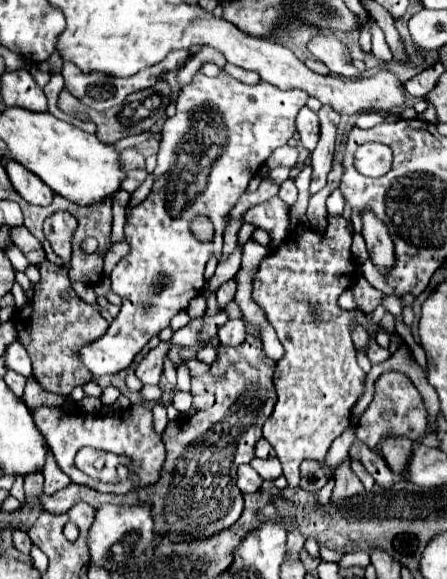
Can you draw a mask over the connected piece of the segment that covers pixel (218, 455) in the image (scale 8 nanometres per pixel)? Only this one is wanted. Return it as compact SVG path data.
M246 338L246 342L238 348L230 346L216 346L216 360L212 364L204 364L200 360L188 360L190 376L192 376L192 410L188 414L178 416L174 422L168 422L162 438L166 444L166 466L162 468L162 478L158 484L142 488L138 494L126 494L122 498L114 494L96 494L96 490L88 486L78 486L78 484L68 484L64 490L46 496L42 494L38 498L40 506L48 512L66 512L70 506L76 502L84 500L90 502L94 508L102 504L126 504L132 506L136 502L150 504L152 508L152 520L154 520L154 532L160 536L168 536L174 542L184 540L190 542L194 538L208 538L210 534L216 534L228 526L232 526L244 508L242 492L236 486L236 468L240 464L248 464L254 458L254 444L262 438L262 426L270 418L274 404L276 404L276 390L274 390L274 368L276 362L270 360L264 350L262 342L258 338Z

